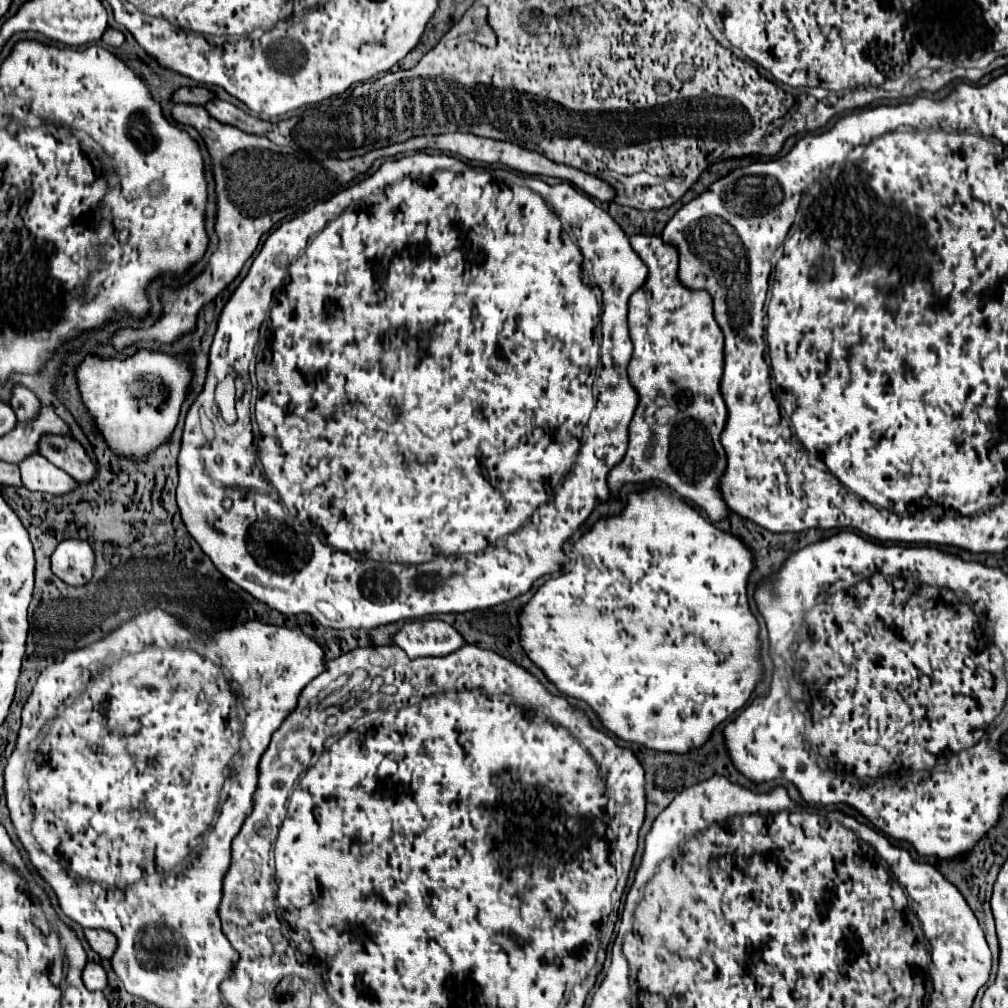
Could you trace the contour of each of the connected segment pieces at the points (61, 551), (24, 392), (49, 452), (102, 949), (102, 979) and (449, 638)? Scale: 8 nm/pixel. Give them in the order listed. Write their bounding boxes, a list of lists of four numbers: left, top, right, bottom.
[[51,540,95,586],[11,386,41,422],[41,436,97,484],[85,930,117,958],[83,962,107,990],[395,620,465,656]]

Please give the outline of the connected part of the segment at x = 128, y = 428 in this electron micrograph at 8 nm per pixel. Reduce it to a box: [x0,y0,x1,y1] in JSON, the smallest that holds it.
[77,350,189,460]

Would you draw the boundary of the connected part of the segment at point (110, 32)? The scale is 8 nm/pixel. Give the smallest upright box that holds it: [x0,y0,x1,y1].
[103,28,125,48]

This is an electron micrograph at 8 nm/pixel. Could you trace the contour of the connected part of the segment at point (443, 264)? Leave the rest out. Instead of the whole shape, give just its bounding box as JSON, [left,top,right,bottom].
[176,150,647,630]

